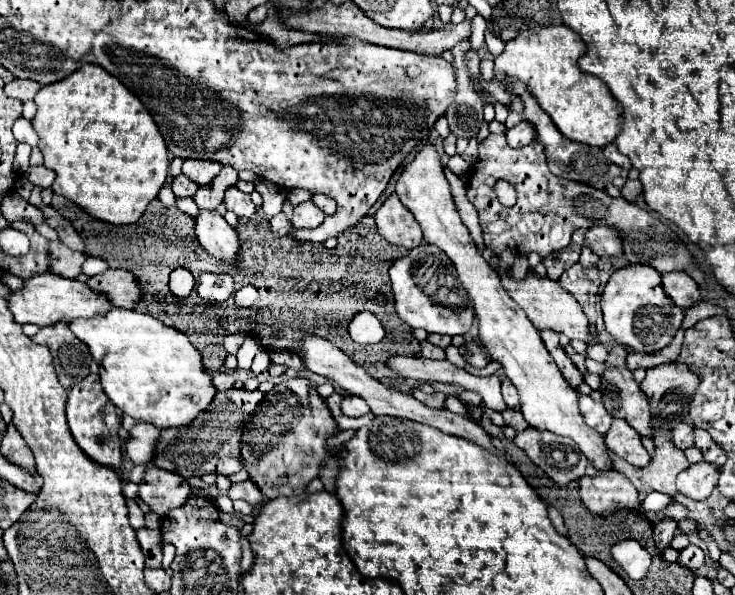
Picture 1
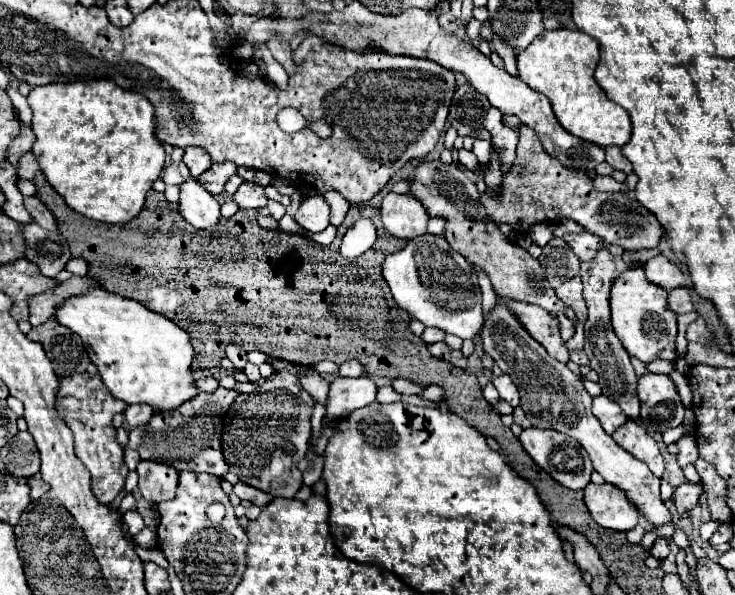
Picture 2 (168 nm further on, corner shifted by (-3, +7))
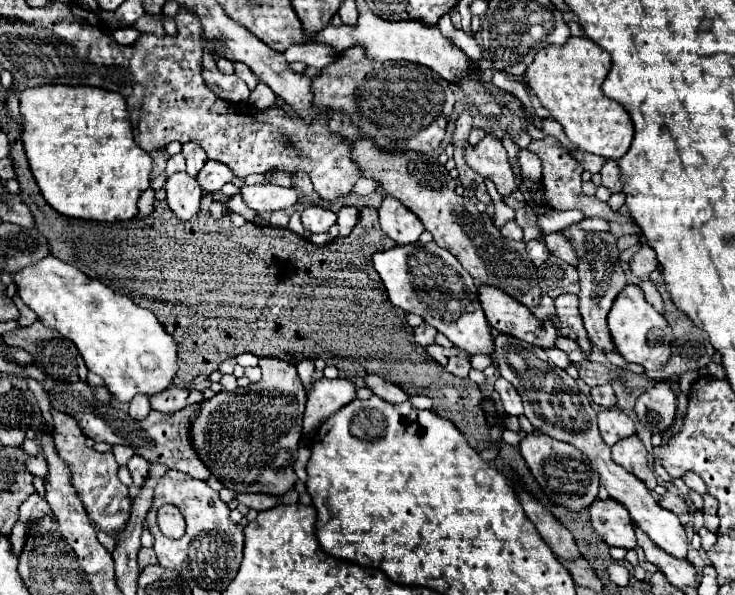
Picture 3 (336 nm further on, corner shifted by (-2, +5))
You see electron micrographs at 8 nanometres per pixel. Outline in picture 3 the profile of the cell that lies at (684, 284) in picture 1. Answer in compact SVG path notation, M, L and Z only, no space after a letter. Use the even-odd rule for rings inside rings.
M643 244L643 248L631 258L629 268L631 268L631 272L633 272L637 278L647 280L649 274L659 268L659 262L657 262L657 258L655 258L655 250L651 250L651 246Z

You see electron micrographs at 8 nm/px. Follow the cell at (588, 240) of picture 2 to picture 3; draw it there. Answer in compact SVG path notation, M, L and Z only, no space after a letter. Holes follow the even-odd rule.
M561 232L547 234L547 236L545 236L545 244L547 244L547 248L549 248L549 252L551 252L551 254L559 256L559 258L561 258L561 260L565 260L567 264L577 266L579 258L577 258L577 254L575 254L575 248L571 246L571 240L569 240L569 238L565 238Z

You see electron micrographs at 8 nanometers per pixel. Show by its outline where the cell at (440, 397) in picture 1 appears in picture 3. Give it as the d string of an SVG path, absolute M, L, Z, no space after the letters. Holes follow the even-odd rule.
M377 374L365 376L365 382L367 382L367 386L369 386L379 398L383 398L383 400L387 400L387 402L391 402L391 404L401 404L401 402L409 400L409 394L407 394L401 386L391 384L391 382L385 382L385 380L379 378Z

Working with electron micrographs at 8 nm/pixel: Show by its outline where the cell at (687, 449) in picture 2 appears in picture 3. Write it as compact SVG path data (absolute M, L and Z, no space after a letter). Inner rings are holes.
M685 474L685 476L683 476L683 482L685 482L691 490L695 490L695 492L699 492L699 494L705 494L705 492L707 492L705 482L703 482L697 474Z

